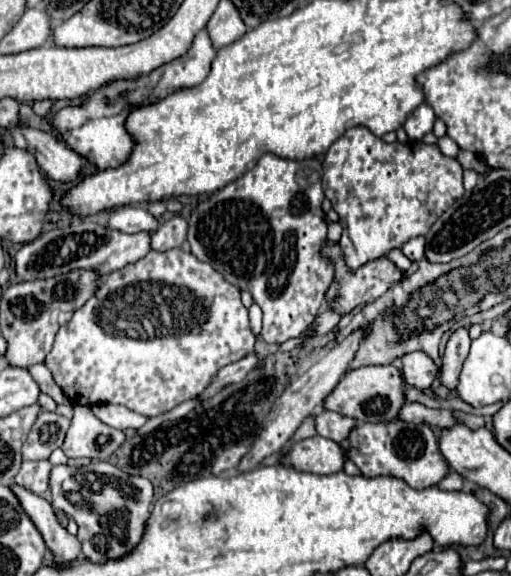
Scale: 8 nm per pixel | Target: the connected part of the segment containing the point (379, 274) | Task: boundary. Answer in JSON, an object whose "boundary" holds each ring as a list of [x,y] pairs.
{"boundary":[[[325,240],[325,244],[323,244],[323,248],[321,248],[321,254],[325,256],[325,258],[329,258],[331,262],[333,262],[333,266],[335,266],[335,278],[333,278],[333,282],[331,282],[331,286],[327,288],[327,292],[325,292],[325,302],[327,302],[327,306],[333,310],[333,312],[337,312],[339,316],[345,316],[345,314],[349,314],[349,312],[353,312],[359,304],[371,304],[371,302],[375,302],[379,296],[383,296],[391,286],[395,286],[395,284],[399,284],[401,280],[403,280],[403,270],[399,270],[389,258],[377,258],[377,260],[371,260],[371,262],[367,262],[367,264],[363,264],[359,270],[349,270],[349,266],[345,264],[345,260],[343,260],[343,252],[341,252],[341,246],[339,246],[339,242],[331,242],[331,240]]]}

